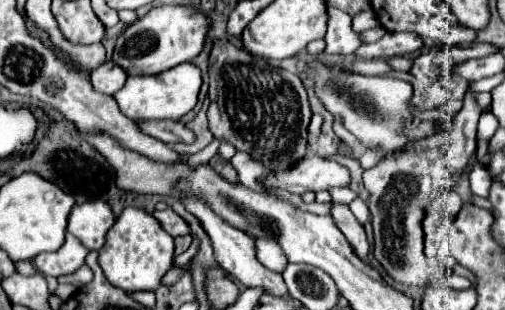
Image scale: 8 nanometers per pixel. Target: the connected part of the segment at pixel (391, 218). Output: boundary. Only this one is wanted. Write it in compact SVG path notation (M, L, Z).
M465 94L463 108L455 116L455 124L449 132L417 140L393 154L387 154L387 158L383 158L377 166L363 172L365 188L371 192L367 206L375 232L373 254L395 280L407 286L431 286L431 270L423 256L423 212L425 206L437 198L439 190L443 186L455 186L459 174L465 170L477 146L477 120L481 112L483 110L475 104L475 96Z

